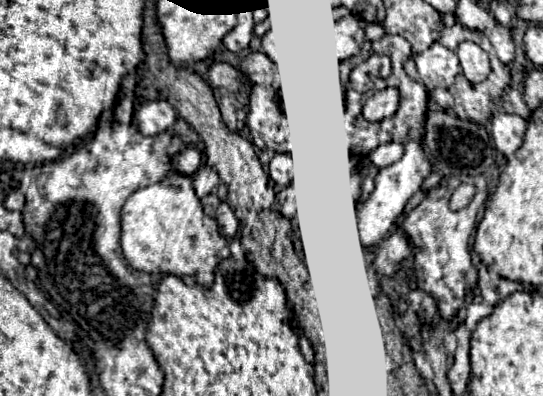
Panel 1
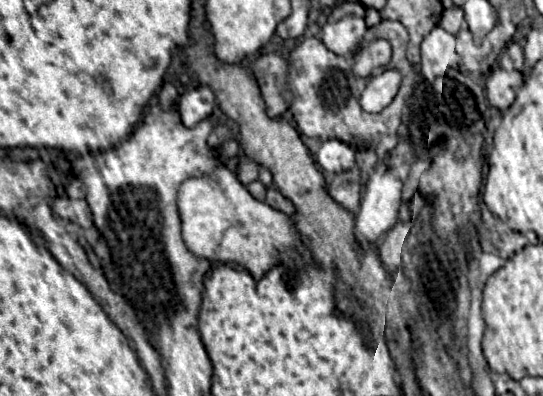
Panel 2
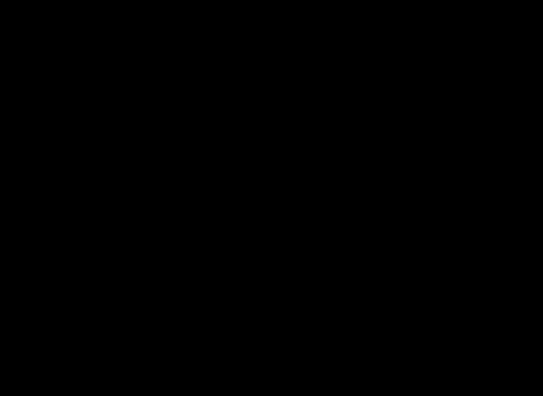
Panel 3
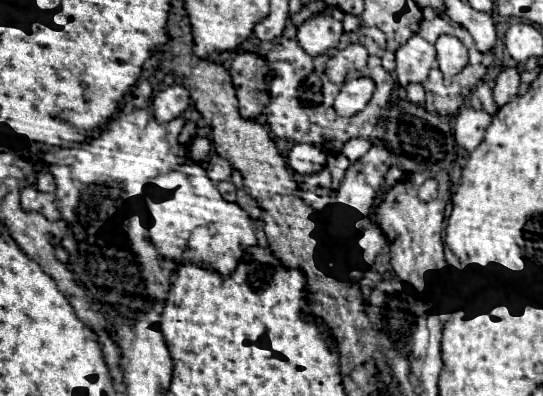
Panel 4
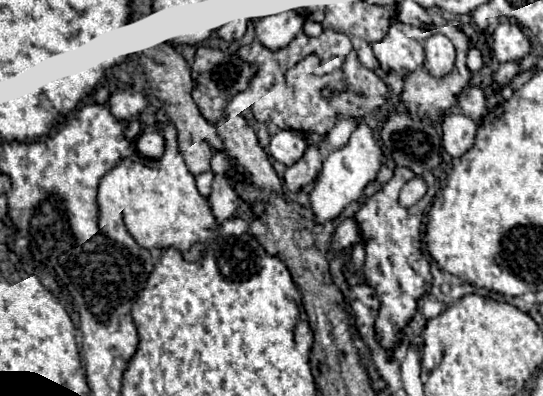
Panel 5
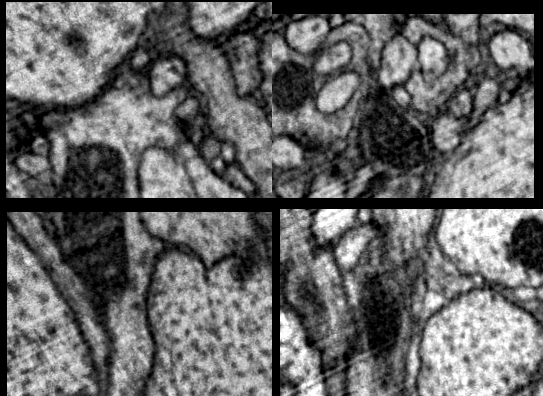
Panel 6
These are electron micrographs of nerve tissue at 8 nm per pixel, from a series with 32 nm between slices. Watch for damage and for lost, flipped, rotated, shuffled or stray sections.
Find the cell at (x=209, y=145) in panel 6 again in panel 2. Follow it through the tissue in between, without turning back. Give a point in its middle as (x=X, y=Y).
(x=247, y=171)

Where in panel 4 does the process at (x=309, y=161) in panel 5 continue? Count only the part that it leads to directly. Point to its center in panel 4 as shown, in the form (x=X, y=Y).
(x=317, y=188)

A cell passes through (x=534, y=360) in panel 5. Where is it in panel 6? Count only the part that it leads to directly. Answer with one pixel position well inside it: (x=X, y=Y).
(x=478, y=351)

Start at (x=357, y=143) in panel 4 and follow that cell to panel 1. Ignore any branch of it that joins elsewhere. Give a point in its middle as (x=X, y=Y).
(x=387, y=154)

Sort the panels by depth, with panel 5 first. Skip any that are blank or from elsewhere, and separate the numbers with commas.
5, 1, 4, 2, 6

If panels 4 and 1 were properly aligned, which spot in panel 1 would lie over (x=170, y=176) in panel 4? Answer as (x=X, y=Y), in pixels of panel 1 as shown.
(x=154, y=189)

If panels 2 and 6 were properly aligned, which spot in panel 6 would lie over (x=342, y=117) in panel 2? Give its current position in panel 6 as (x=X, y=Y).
(x=295, y=114)

